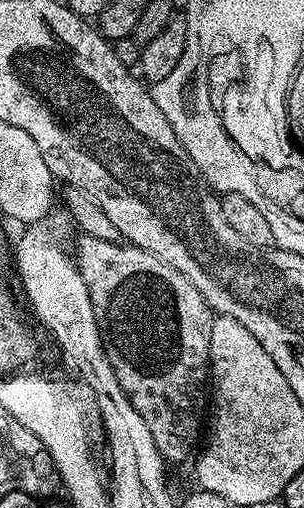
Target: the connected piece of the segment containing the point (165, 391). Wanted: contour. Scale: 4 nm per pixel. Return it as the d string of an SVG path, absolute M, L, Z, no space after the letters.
M85 236L79 240L74 248L76 266L86 283L86 291L90 291L90 303L100 328L100 338L104 341L106 359L110 361L110 367L114 367L114 375L118 375L122 391L126 391L134 411L138 411L146 427L150 427L150 435L154 435L154 443L165 462L191 458L201 440L200 412L206 409L210 327L214 316L212 308L206 299L202 299L198 287L186 279L186 275L174 271L170 263L162 263L158 255L120 241Z

